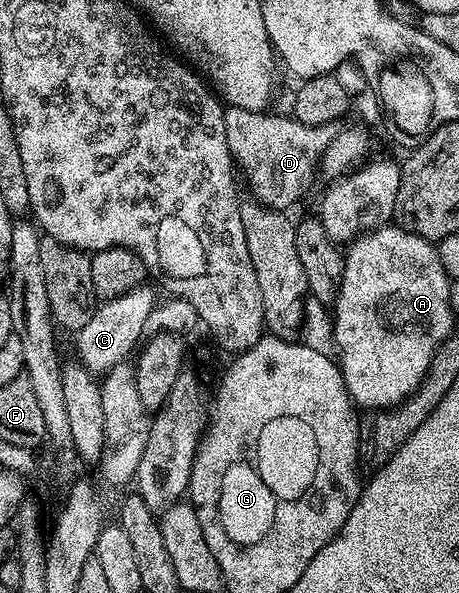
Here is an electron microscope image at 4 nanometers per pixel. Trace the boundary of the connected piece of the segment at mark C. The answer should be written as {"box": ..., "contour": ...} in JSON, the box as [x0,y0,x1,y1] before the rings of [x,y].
{"box":[76,283,158,373],"contour":[[[143,283],[120,297],[107,299],[95,308],[92,319],[76,333],[76,347],[83,366],[92,373],[105,373],[127,360],[137,348],[144,333],[144,322],[152,313],[158,296],[148,283]]]}

